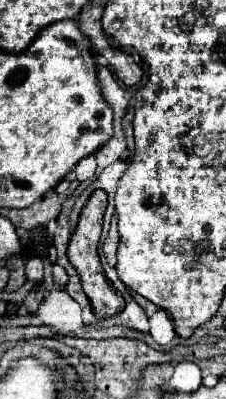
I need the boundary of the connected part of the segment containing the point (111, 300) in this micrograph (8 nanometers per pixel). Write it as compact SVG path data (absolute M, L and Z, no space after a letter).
M94 190L90 194L86 206L80 212L78 226L76 226L76 230L70 238L70 244L68 244L68 258L70 258L72 266L78 270L80 278L82 278L84 292L90 298L96 316L100 316L100 318L110 318L110 316L114 316L116 312L120 312L124 308L124 298L108 282L108 278L104 274L104 268L100 264L100 258L98 258L98 240L100 240L100 234L102 234L102 218L104 218L106 206L108 206L108 194L104 190Z

